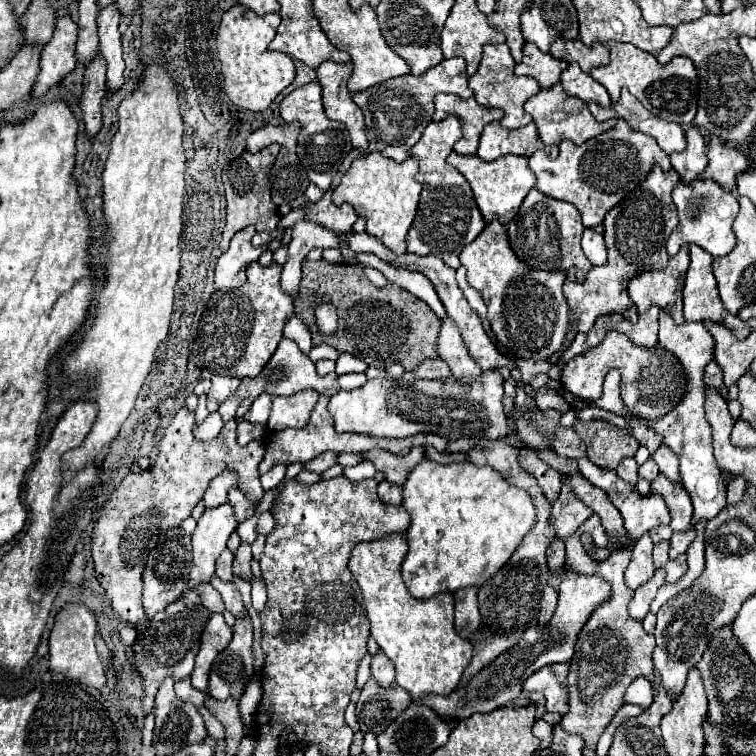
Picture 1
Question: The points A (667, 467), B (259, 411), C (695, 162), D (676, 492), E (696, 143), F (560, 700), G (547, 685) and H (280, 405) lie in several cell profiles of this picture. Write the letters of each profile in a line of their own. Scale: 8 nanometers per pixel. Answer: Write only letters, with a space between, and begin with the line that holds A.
A
B
C E
D
F G
H

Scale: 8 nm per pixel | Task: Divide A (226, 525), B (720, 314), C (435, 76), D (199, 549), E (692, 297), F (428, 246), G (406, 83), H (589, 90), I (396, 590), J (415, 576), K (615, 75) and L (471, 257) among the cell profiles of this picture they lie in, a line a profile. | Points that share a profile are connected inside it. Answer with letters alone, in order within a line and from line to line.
A D
B E
C G
F
H
I
J
K
L

